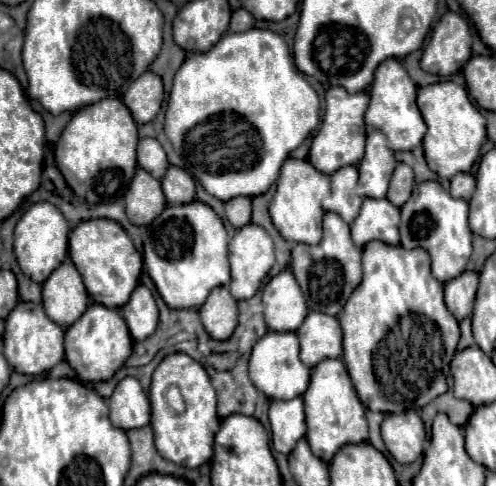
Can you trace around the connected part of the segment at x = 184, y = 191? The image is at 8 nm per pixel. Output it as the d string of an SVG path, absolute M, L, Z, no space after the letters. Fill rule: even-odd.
M170 166L162 180L162 188L170 206L180 206L196 200L196 184L192 176L182 168Z

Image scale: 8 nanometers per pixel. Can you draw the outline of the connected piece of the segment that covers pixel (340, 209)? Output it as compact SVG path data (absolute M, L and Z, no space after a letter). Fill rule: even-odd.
M356 166L340 168L330 178L332 178L332 196L330 196L330 202L326 204L326 210L336 212L344 222L352 224L362 204L362 198L356 196L358 168Z

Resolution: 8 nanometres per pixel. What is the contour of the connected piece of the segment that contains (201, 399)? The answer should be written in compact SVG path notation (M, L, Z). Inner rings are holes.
M188 354L166 356L154 370L150 402L150 426L154 430L154 442L162 458L186 468L200 468L212 458L214 434L220 428L220 418L216 414L216 392L206 370L196 360L192 360Z

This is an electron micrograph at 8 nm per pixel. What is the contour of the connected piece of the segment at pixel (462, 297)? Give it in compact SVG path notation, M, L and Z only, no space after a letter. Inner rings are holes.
M462 272L456 280L444 284L444 302L456 320L464 320L472 314L478 290L478 274Z

